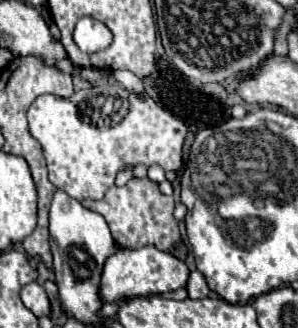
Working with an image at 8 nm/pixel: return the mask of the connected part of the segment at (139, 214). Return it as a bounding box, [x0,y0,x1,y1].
[89,178,181,252]

